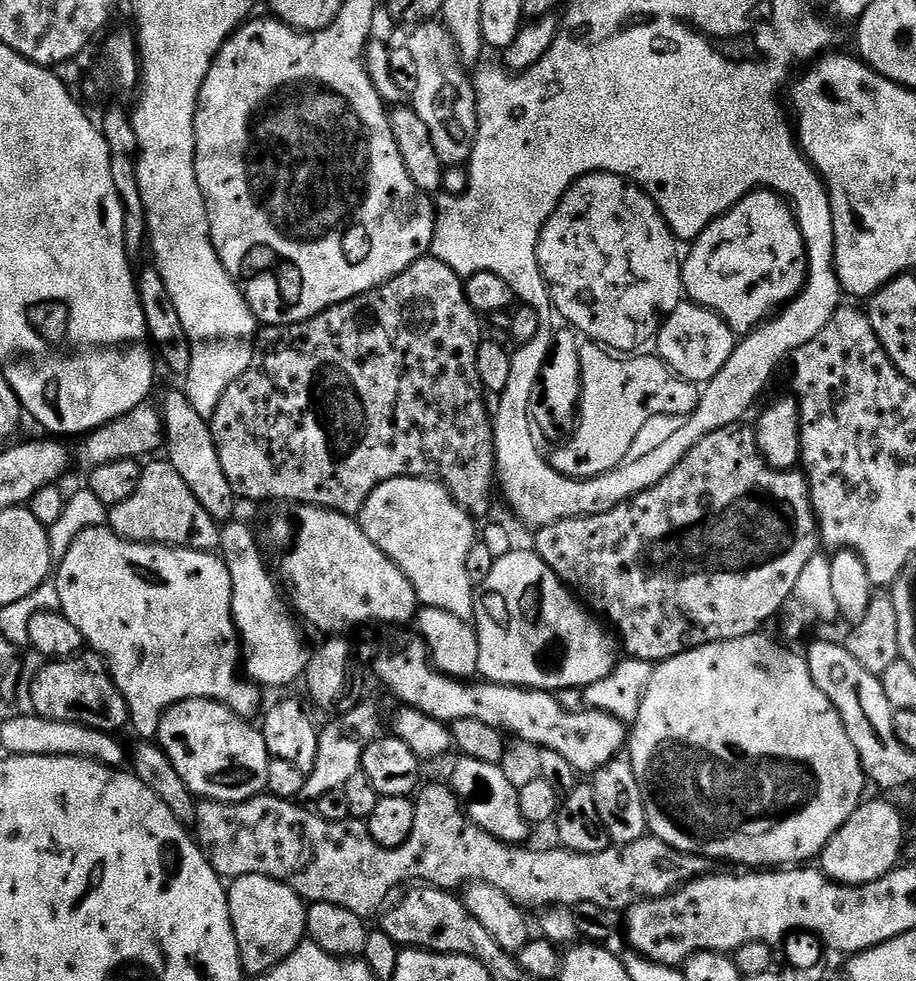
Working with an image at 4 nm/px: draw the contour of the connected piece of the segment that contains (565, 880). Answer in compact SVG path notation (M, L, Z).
M447 783L427 784L419 789L414 800L414 830L410 830L410 838L406 838L406 842L397 848L384 848L374 842L365 821L349 818L342 822L326 822L313 809L300 806L301 803L267 794L253 796L251 800L243 800L240 804L220 804L216 800L197 803L194 836L212 863L212 869L223 879L233 880L250 874L272 877L290 886L305 902L330 902L334 906L346 906L346 910L354 910L354 914L365 918L375 917L385 907L384 899L388 892L394 891L399 884L408 886L413 882L423 882L445 890L460 890L473 882L489 884L502 890L502 894L509 896L525 910L547 910L557 906L571 909L575 904L594 902L594 906L602 906L620 914L639 900L667 896L709 871L710 864L705 857L678 852L651 834L646 834L638 842L610 846L598 854L570 852L559 846L548 848L545 852L535 852L529 846L503 844L468 819L464 805Z

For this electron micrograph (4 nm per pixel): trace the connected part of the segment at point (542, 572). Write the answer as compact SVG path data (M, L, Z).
M513 550L505 557L496 558L494 570L490 570L486 582L479 584L474 595L478 673L487 683L560 694L563 688L583 690L588 684L598 682L598 678L606 678L616 669L618 644L609 629L583 603L578 602L568 585L560 581L558 574L554 574L546 562L542 562L536 551Z

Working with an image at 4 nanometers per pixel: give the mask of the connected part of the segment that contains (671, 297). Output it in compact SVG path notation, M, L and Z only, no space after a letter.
M609 172L580 177L560 199L536 247L540 273L549 285L559 319L561 316L581 337L589 336L593 345L600 340L616 347L643 344L647 332L656 327L657 317L672 308L684 290L682 252L676 249L675 239L656 203L631 180Z

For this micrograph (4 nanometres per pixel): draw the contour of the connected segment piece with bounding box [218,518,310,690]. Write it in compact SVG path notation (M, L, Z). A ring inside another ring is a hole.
M240 518L227 521L220 529L218 555L230 570L232 617L236 620L236 633L240 636L242 668L247 679L264 690L284 688L295 680L297 683L308 665L310 648L304 645L304 640L300 637L297 617L277 577L270 571L265 553L264 556L260 553L260 546L251 526L243 524Z

